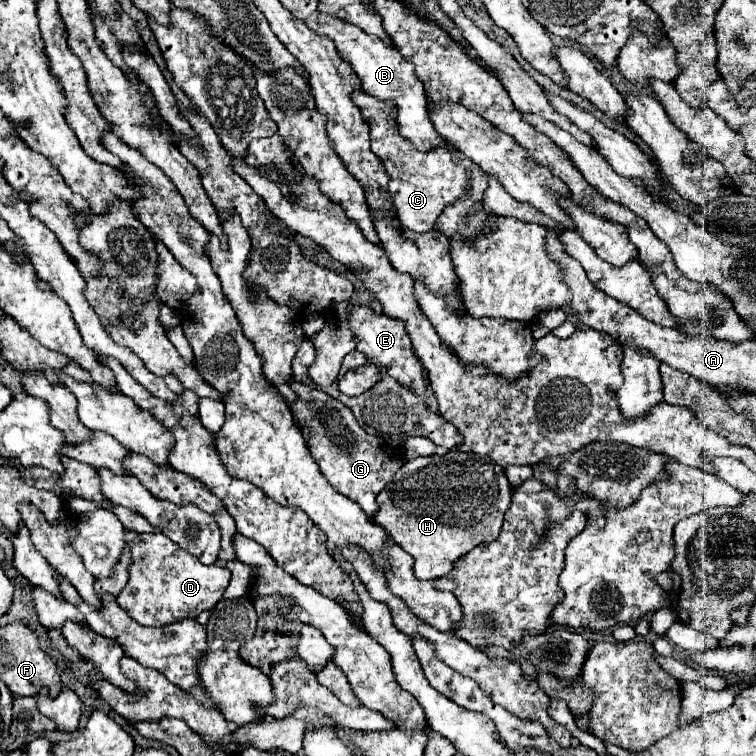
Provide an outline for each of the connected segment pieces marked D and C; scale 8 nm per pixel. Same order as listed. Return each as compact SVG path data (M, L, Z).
M161 532L137 534L131 542L131 564L127 568L129 582L117 598L137 622L147 626L161 626L173 620L197 618L199 612L215 608L223 598L231 572L215 564L205 566L193 554L179 548Z
M355 90L351 94L351 100L359 106L365 122L371 128L371 152L383 160L383 166L391 178L389 196L391 204L395 206L397 218L401 220L401 224L405 224L405 228L413 232L433 230L445 206L455 204L469 190L469 180L471 180L469 170L453 160L455 156L453 152L459 150L445 140L445 144L421 152L415 148L413 142L401 136L397 126L397 108L393 100L379 100L363 90Z

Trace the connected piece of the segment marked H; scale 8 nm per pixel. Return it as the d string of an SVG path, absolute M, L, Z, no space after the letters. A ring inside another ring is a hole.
M451 450L445 456L433 454L425 458L415 458L405 462L393 480L377 496L379 512L375 520L379 526L391 532L393 540L413 556L413 572L419 580L437 580L445 576L453 564L473 550L477 544L497 540L505 512L511 504L511 484L501 466L493 464L489 456L473 456L461 450Z

